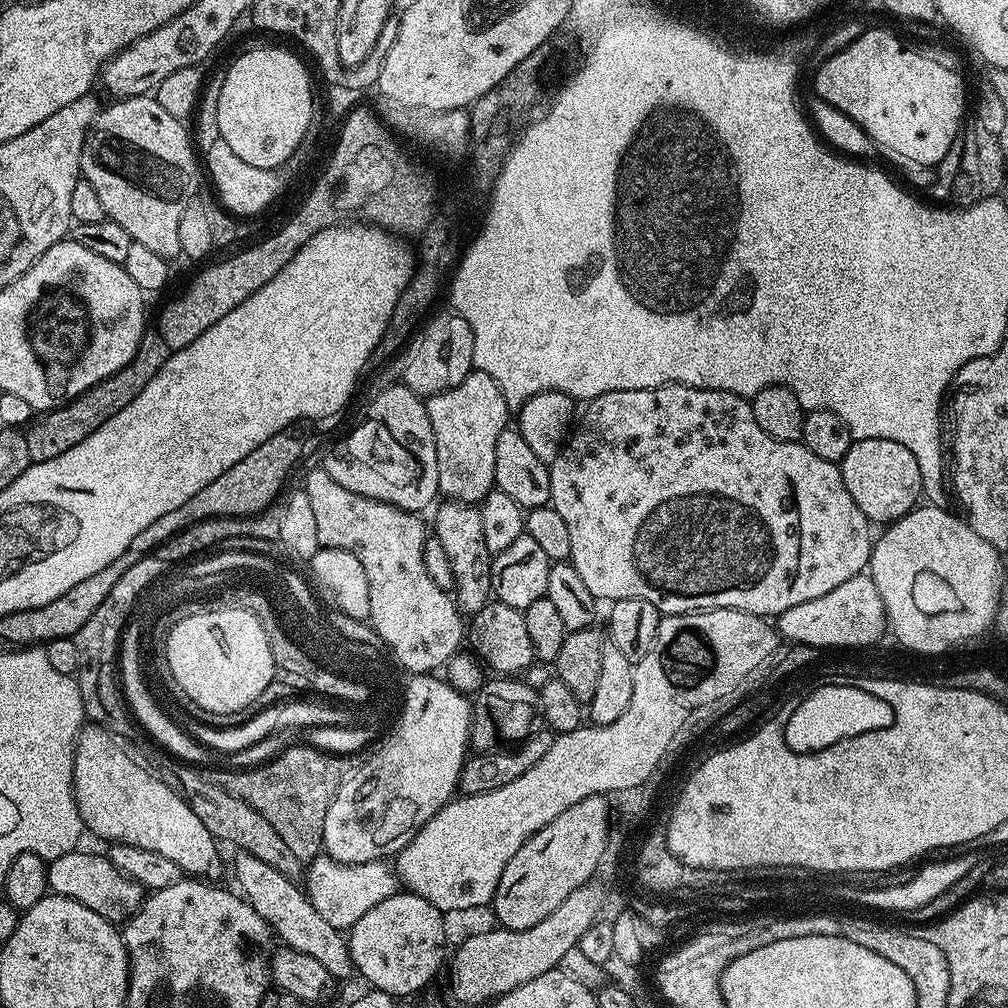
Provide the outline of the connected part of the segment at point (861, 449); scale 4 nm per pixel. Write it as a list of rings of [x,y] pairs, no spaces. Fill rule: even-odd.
[[[886,438],[853,440],[839,466],[842,482],[846,482],[846,490],[850,490],[850,498],[858,502],[858,510],[862,510],[873,525],[887,526],[894,520],[902,519],[917,507],[919,500],[916,499],[921,499],[924,491],[918,458],[914,458],[902,442],[890,442]]]

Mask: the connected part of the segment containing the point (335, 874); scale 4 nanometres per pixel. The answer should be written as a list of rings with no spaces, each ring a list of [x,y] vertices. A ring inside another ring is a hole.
[[[321,854],[307,865],[306,868],[306,893],[309,902],[311,902],[318,914],[330,922],[332,926],[339,930],[350,930],[366,914],[366,910],[374,910],[378,902],[386,898],[395,896],[398,891],[398,877],[391,867],[387,868],[384,860],[371,860],[361,864],[343,864],[337,860],[331,860],[326,854]]]

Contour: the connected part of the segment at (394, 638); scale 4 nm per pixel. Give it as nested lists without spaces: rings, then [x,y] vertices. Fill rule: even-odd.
[[[316,466],[305,474],[302,491],[310,494],[308,508],[314,510],[320,547],[341,548],[362,562],[362,570],[366,570],[366,578],[370,582],[370,627],[392,660],[397,665],[406,666],[409,674],[432,674],[443,669],[461,651],[460,643],[465,643],[466,620],[455,599],[449,593],[447,596],[440,589],[439,582],[428,573],[428,564],[424,561],[424,524],[420,521],[421,517],[415,512],[395,508],[393,504],[371,500],[362,494],[354,494],[354,490],[346,490],[346,486],[340,486],[334,478],[330,478],[323,466]]]

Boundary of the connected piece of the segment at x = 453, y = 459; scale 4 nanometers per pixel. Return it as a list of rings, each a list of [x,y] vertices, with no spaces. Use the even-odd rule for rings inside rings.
[[[473,370],[462,382],[458,382],[458,386],[454,386],[450,390],[440,392],[436,396],[429,396],[426,400],[428,406],[428,417],[430,418],[430,426],[434,430],[434,446],[438,450],[438,486],[440,487],[439,495],[448,500],[459,500],[461,504],[479,505],[481,501],[487,498],[489,492],[494,488],[496,479],[494,478],[494,446],[498,446],[498,434],[502,434],[504,429],[509,427],[510,409],[507,400],[504,399],[502,390],[498,386],[498,382],[494,382],[494,378],[490,378],[490,374],[485,372],[477,372]]]

